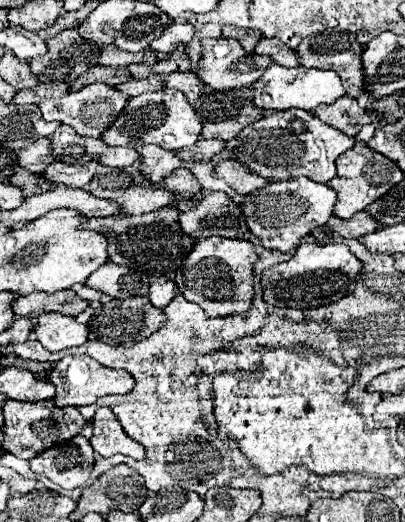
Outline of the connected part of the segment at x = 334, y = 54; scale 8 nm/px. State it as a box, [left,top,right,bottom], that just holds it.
[296,29,364,97]

